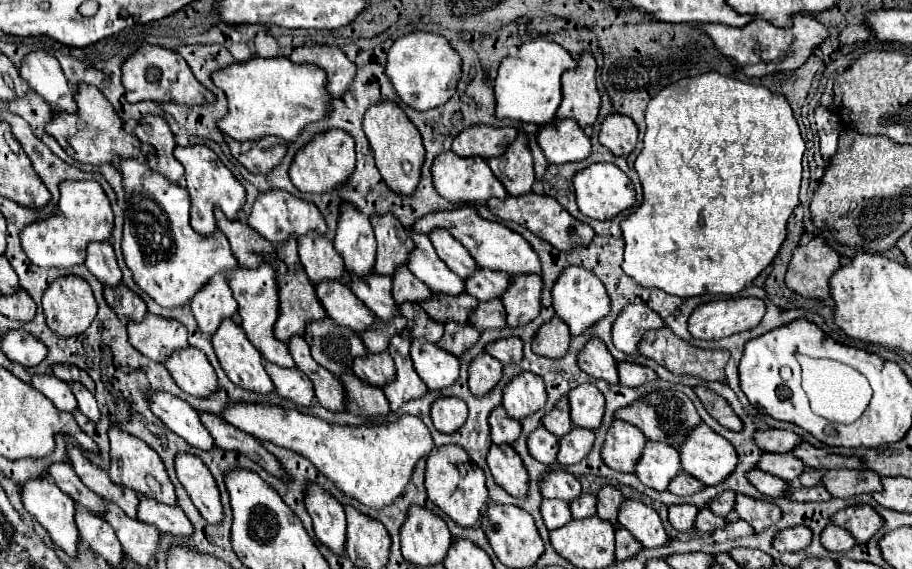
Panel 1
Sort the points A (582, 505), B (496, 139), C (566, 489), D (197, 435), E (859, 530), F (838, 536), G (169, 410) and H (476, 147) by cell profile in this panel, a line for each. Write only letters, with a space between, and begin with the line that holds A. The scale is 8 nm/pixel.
A
B H
C
D G
E
F

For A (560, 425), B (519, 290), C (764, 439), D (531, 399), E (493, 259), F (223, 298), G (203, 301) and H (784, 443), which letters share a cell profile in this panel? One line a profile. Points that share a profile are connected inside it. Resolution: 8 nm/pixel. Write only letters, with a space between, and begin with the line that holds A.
A
B
C H
D
E
F G

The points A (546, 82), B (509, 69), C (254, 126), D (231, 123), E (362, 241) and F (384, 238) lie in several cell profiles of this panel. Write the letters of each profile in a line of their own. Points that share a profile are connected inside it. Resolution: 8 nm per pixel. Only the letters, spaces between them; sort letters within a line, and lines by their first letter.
A B
C D
E
F

